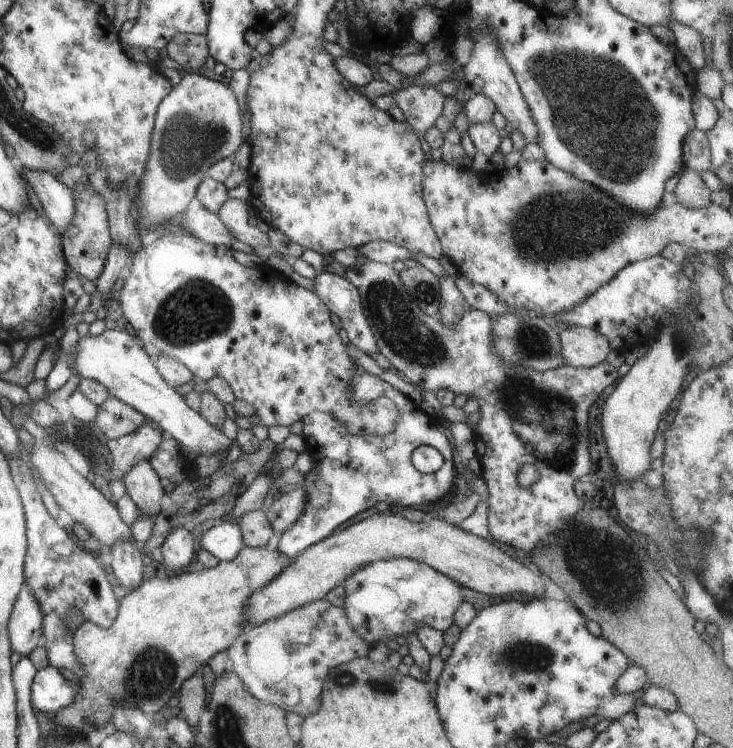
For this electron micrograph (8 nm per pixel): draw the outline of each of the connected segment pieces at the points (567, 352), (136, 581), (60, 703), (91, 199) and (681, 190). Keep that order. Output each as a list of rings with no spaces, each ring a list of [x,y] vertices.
[[[571,324],[559,331],[558,336],[563,362],[572,367],[595,366],[611,350],[606,336],[591,328]]]
[[[117,540],[111,544],[110,554],[103,563],[125,590],[135,590],[141,584],[141,570],[146,562],[134,540]]]
[[[49,664],[36,670],[30,686],[30,701],[33,708],[48,715],[55,714],[61,708],[71,706],[75,691],[75,686]]]
[[[85,182],[81,191],[73,190],[73,220],[60,230],[61,250],[67,266],[77,276],[83,276],[87,280],[95,282],[101,274],[107,251],[110,249],[112,240],[108,231],[104,197],[95,194],[91,186]]]
[[[684,169],[674,188],[674,196],[685,208],[700,209],[711,204],[711,190],[699,178],[698,173]]]

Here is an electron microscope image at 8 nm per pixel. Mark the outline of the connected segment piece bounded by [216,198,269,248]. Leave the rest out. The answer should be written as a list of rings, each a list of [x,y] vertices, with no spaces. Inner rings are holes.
[[[228,198],[221,204],[219,212],[216,213],[221,218],[221,222],[225,224],[225,228],[231,232],[231,236],[239,242],[245,242],[253,248],[267,246],[269,244],[267,234],[247,223],[248,212],[250,212],[250,206],[247,198]]]

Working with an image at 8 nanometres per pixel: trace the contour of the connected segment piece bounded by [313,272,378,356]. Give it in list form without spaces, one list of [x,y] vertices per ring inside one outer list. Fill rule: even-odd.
[[[327,272],[316,273],[313,291],[327,306],[331,314],[339,318],[349,342],[366,356],[378,352],[372,328],[363,316],[360,294],[343,276]]]

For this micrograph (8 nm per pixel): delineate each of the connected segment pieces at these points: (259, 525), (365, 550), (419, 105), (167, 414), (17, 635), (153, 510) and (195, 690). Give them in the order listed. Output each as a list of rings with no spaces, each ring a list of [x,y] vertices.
[[[262,508],[243,512],[234,523],[241,530],[241,540],[243,540],[245,546],[251,548],[263,546],[273,536],[273,530],[271,530],[265,511]]]
[[[380,512],[304,548],[286,563],[271,582],[267,582],[261,590],[255,590],[245,600],[243,618],[247,620],[248,626],[279,618],[291,609],[322,599],[331,588],[342,585],[345,578],[351,576],[363,564],[386,558],[416,560],[451,578],[460,586],[487,596],[503,598],[511,594],[523,594],[540,598],[548,584],[541,574],[533,573],[526,567],[525,560],[511,559],[491,544],[491,541],[472,532],[465,532],[452,525],[452,522],[439,517],[412,522],[398,515],[385,516]]]
[[[410,85],[393,91],[391,96],[403,113],[404,121],[415,132],[425,132],[435,124],[437,117],[442,114],[445,100],[431,85]]]
[[[104,329],[98,336],[90,336],[88,334],[79,337],[75,344],[75,356],[73,356],[73,372],[79,378],[89,378],[95,380],[99,384],[103,384],[107,388],[109,396],[114,396],[117,400],[124,402],[127,406],[140,412],[143,416],[153,420],[154,424],[163,432],[164,437],[171,437],[180,444],[184,453],[195,452],[195,454],[213,454],[213,456],[221,456],[228,453],[232,456],[235,453],[235,442],[229,440],[219,428],[211,426],[198,412],[189,408],[184,401],[184,397],[177,395],[175,390],[171,388],[161,375],[158,373],[156,366],[151,363],[151,358],[143,350],[135,344],[132,334],[129,331],[114,331]]]
[[[23,585],[12,606],[7,630],[11,652],[27,656],[41,642],[41,608],[33,592]]]
[[[148,460],[133,464],[122,477],[125,492],[131,497],[138,512],[155,517],[159,513],[159,500],[163,496],[163,485]]]
[[[201,675],[189,676],[181,683],[179,690],[179,718],[183,718],[192,731],[198,730],[198,719],[206,710],[205,691]]]

